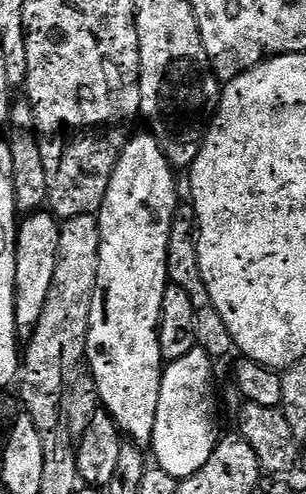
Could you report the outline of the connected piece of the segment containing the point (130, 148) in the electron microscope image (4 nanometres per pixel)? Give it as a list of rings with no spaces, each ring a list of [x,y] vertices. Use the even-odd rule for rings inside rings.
[[[132,134],[127,144],[123,146],[123,152],[120,153],[111,174],[105,201],[97,212],[101,245],[97,265],[97,285],[93,289],[93,305],[89,309],[85,363],[97,381],[97,393],[102,410],[110,413],[120,432],[140,449],[151,446],[153,421],[157,421],[157,397],[161,393],[165,366],[159,344],[161,297],[165,297],[165,289],[169,285],[167,277],[169,233],[175,209],[181,203],[178,193],[175,192],[174,174],[176,175],[176,172],[154,135]]]

